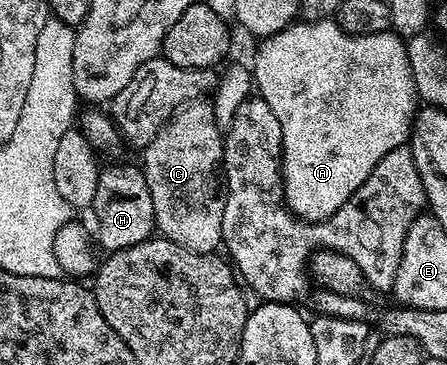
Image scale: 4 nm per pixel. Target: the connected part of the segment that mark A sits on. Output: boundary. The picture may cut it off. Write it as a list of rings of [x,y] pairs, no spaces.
[[[333,18],[314,19],[311,21],[295,21],[290,26],[285,27],[280,33],[263,38],[258,47],[258,52],[254,55],[252,62],[252,83],[257,94],[272,108],[272,113],[276,113],[276,121],[280,121],[280,133],[282,134],[282,192],[286,198],[286,208],[298,219],[303,219],[305,223],[322,223],[336,209],[345,205],[352,193],[368,181],[372,169],[392,149],[403,146],[410,137],[410,124],[413,123],[416,114],[416,92],[412,81],[412,69],[408,65],[408,53],[402,36],[395,34],[393,30],[384,33],[372,33],[371,35],[349,35],[340,29]]]

